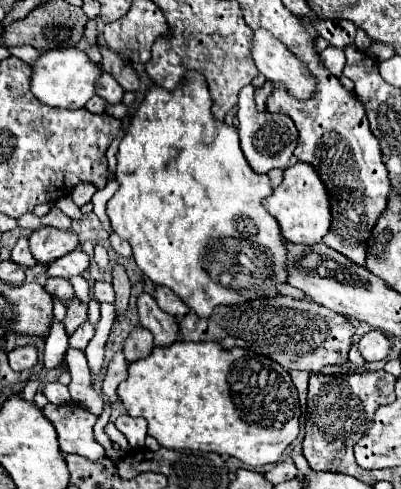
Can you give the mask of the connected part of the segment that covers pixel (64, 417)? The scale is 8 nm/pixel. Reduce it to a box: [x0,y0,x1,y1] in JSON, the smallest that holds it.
[44,403,104,461]

